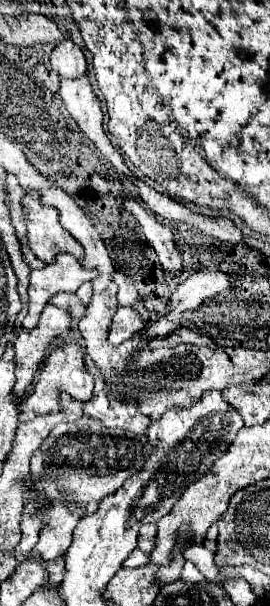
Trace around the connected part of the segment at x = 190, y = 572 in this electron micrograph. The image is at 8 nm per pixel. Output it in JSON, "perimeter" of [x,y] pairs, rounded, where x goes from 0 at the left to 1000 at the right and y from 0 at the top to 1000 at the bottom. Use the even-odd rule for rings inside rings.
{"perimeter":[[[685,927],[678,947],[670,947],[663,957],[670,957],[670,960],[752,960],[759,954],[752,954],[752,947],[744,947],[707,927]]]}

